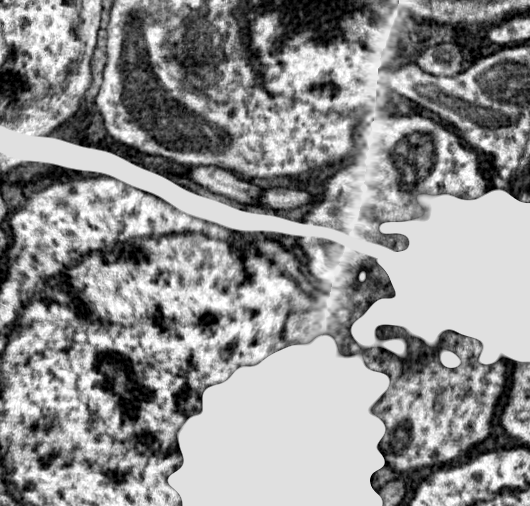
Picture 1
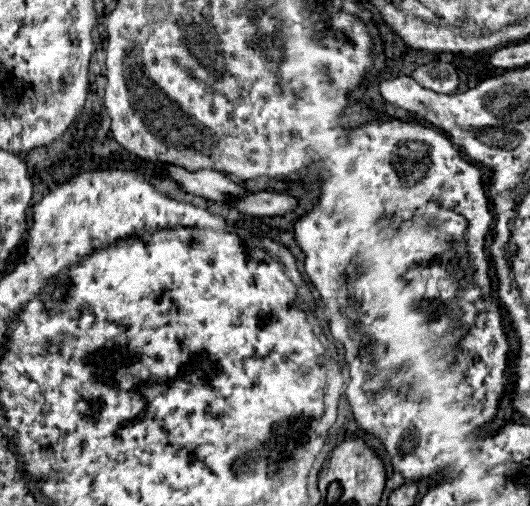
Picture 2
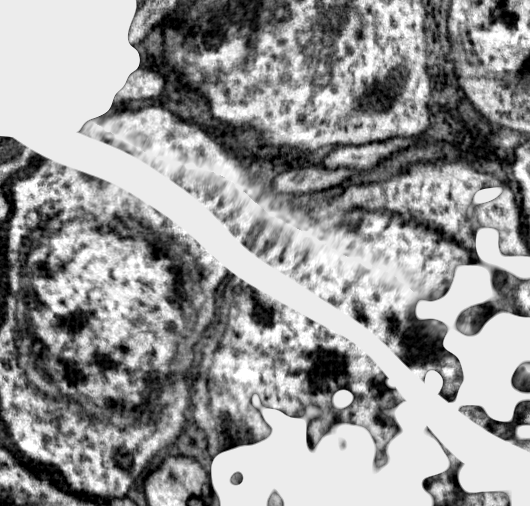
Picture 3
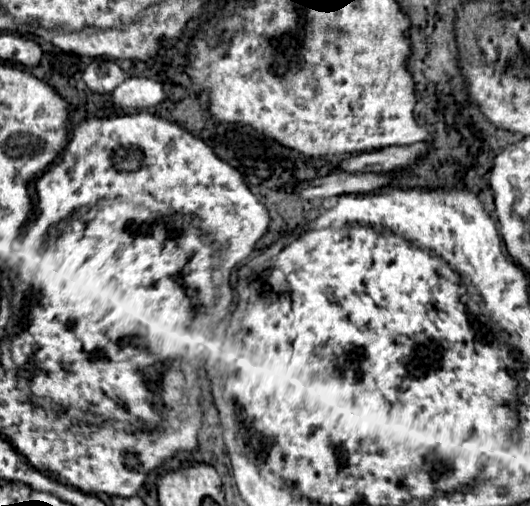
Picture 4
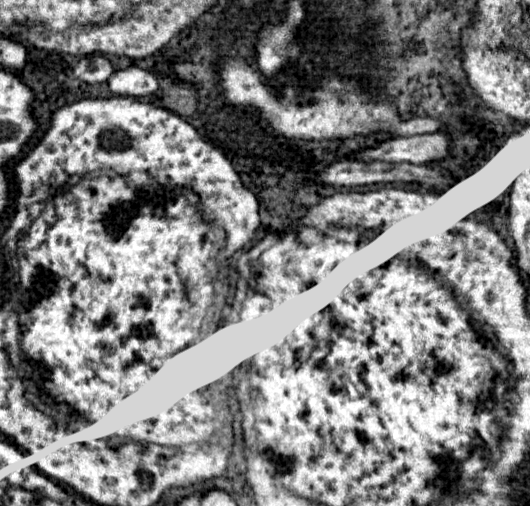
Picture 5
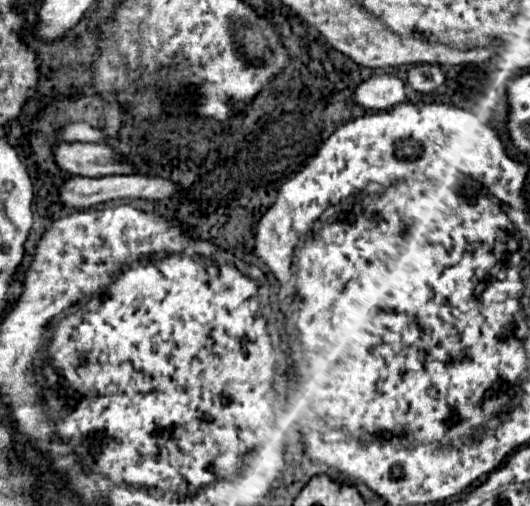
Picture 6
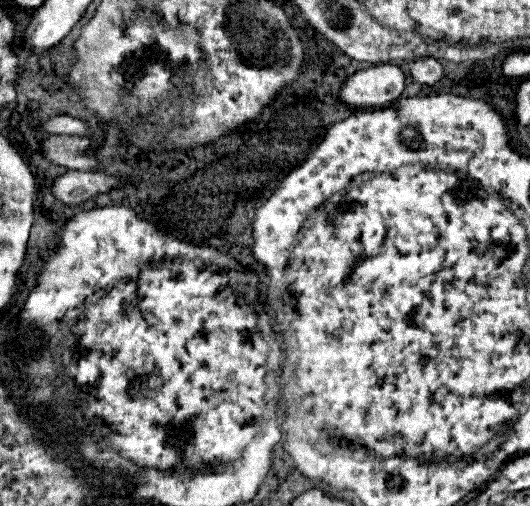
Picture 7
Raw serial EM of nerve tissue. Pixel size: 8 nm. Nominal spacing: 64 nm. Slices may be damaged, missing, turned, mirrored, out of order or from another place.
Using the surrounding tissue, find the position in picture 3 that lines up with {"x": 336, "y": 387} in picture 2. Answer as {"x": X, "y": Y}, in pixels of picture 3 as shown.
{"x": 190, "y": 389}

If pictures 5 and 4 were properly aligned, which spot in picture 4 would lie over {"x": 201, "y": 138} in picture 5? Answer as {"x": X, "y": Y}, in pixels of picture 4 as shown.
{"x": 214, "y": 151}

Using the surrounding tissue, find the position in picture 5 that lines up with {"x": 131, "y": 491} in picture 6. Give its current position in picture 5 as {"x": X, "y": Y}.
{"x": 402, "y": 503}

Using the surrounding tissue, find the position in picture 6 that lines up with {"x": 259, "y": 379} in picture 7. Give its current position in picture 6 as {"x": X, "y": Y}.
{"x": 256, "y": 384}

